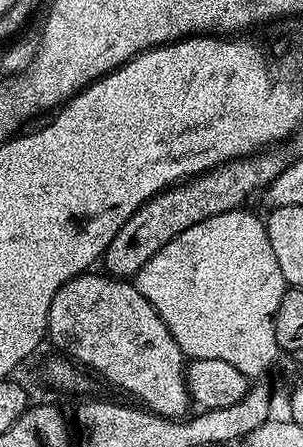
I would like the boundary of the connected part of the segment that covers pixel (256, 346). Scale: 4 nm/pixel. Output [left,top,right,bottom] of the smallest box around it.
[144,207,286,379]

